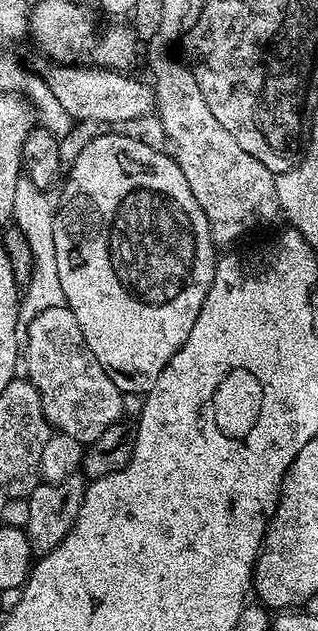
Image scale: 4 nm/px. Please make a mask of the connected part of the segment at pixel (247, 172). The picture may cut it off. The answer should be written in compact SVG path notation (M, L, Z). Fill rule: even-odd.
M151 51L147 55L151 62L151 75L155 94L155 104L161 125L167 134L170 150L173 152L175 164L185 173L185 181L189 181L189 189L200 198L201 213L205 213L205 221L209 221L209 233L216 248L227 249L230 243L235 243L239 235L235 232L235 214L244 211L251 220L247 227L255 231L258 227L267 227L276 218L280 218L277 189L275 188L276 176L257 157L253 157L241 149L241 145L233 139L233 133L213 115L209 109L209 101L205 101L205 93L201 93L201 85L197 85L197 77L191 75L191 69L186 62L178 58L170 59L163 51Z

